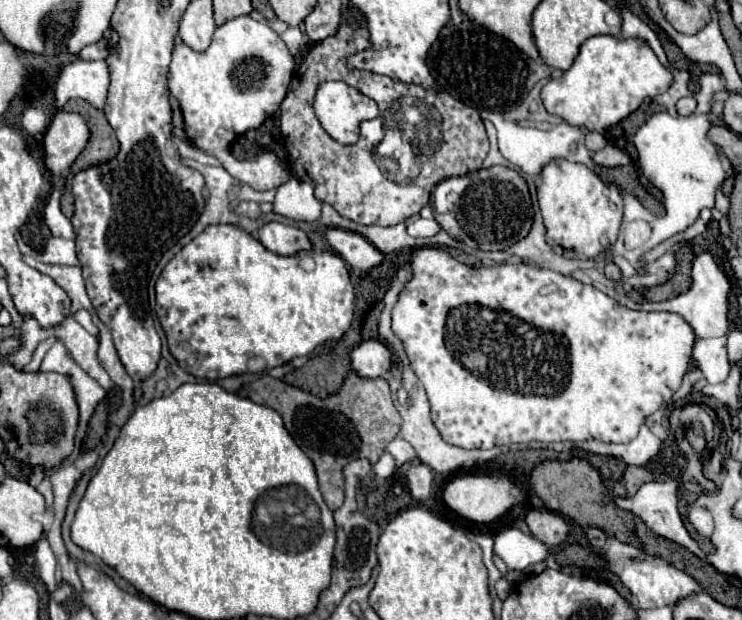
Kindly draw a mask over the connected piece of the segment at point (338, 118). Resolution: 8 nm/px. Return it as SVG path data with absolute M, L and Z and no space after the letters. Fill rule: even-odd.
M323 82L315 96L315 114L319 116L327 134L341 144L355 144L359 138L359 126L365 120L371 120L379 114L379 108L373 100L357 92L355 88L347 86L345 82Z

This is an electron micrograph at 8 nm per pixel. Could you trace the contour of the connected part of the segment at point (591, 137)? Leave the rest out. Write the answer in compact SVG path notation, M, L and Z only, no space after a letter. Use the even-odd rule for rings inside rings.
M587 132L587 134L585 134L585 146L587 146L591 152L597 152L597 150L603 148L605 144L607 144L605 136L601 136L601 134L597 134L597 132Z

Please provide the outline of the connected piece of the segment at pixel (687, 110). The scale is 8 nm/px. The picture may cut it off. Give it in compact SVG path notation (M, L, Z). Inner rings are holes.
M693 96L679 98L679 102L675 104L675 108L677 108L677 112L679 112L681 116L691 116L691 114L695 112L695 106L697 106L697 102L695 102Z

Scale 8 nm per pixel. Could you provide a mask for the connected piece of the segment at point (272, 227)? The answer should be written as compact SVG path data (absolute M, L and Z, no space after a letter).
M281 222L263 224L259 228L259 240L265 248L281 256L293 256L301 250L311 250L311 242L301 228Z

